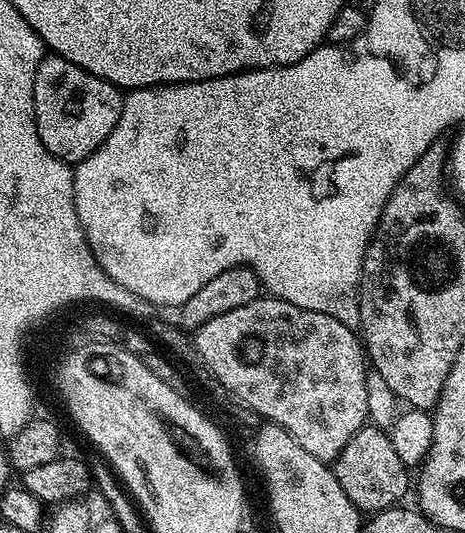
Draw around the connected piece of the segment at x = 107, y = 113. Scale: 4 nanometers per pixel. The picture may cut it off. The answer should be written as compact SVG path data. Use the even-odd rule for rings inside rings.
M50 53L40 61L34 82L34 120L44 149L71 165L84 161L112 133L122 112L123 92L108 81Z

